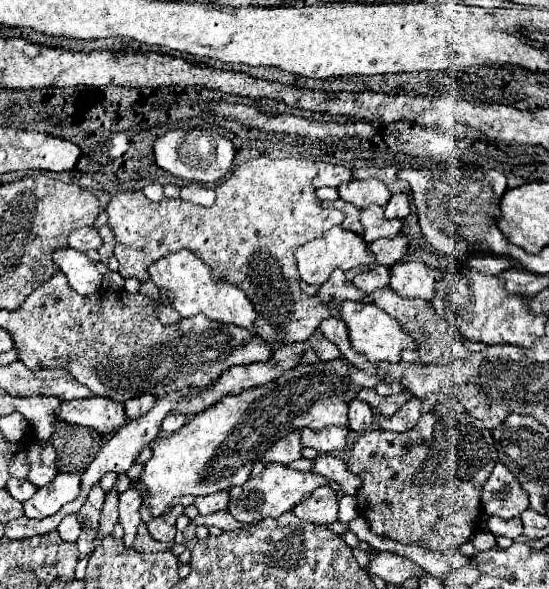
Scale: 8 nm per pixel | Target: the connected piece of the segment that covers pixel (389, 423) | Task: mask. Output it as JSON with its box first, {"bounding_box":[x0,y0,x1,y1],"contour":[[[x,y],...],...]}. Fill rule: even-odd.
{"bounding_box":[380,397,422,431],"contour":[[[412,397],[408,403],[404,403],[400,407],[400,411],[392,417],[380,417],[380,429],[384,431],[408,431],[412,429],[418,419],[420,419],[420,407],[422,407],[422,399],[416,399]]]}

